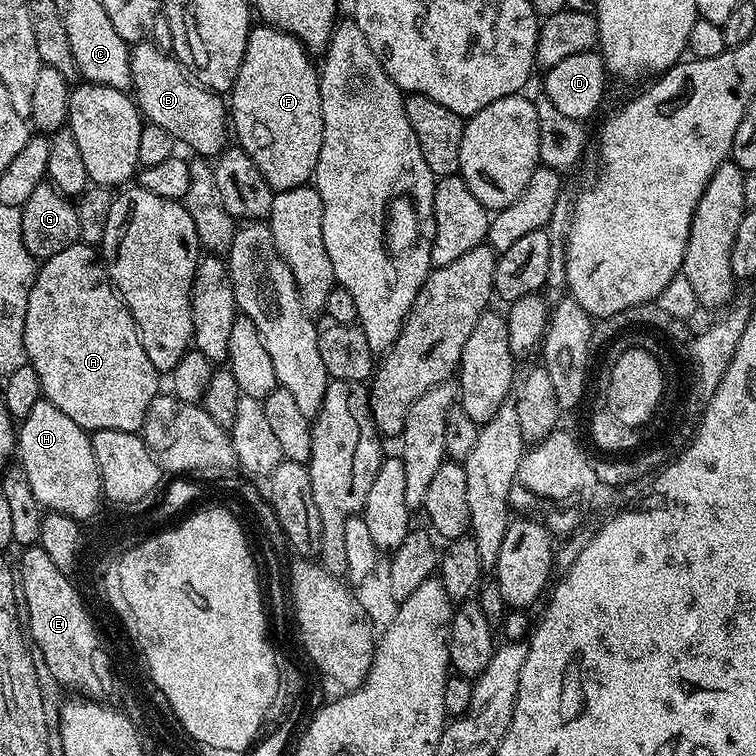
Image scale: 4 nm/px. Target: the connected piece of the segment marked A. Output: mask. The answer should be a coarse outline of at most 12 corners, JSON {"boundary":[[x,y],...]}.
{"boundary":[[101,253],[39,265],[26,306],[43,399],[140,432],[161,377]]}

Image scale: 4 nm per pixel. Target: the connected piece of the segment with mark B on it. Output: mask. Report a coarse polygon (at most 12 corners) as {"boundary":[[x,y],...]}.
{"boundary":[[151,38],[133,43],[141,117],[219,156],[230,112]]}

